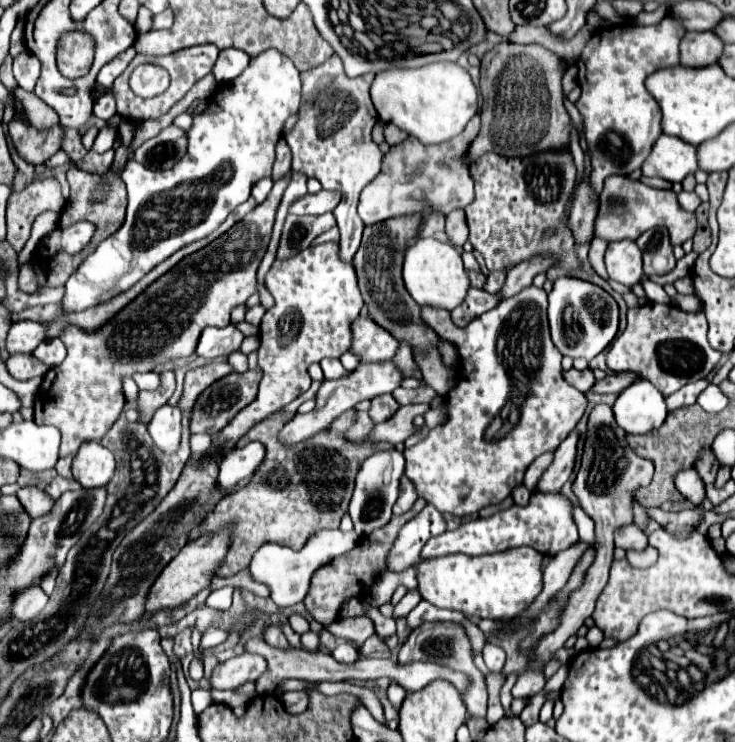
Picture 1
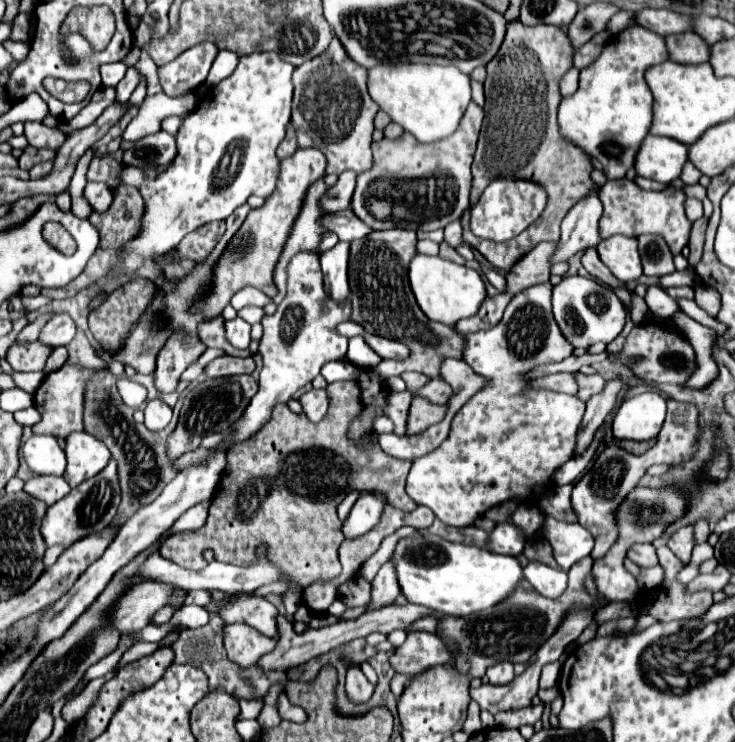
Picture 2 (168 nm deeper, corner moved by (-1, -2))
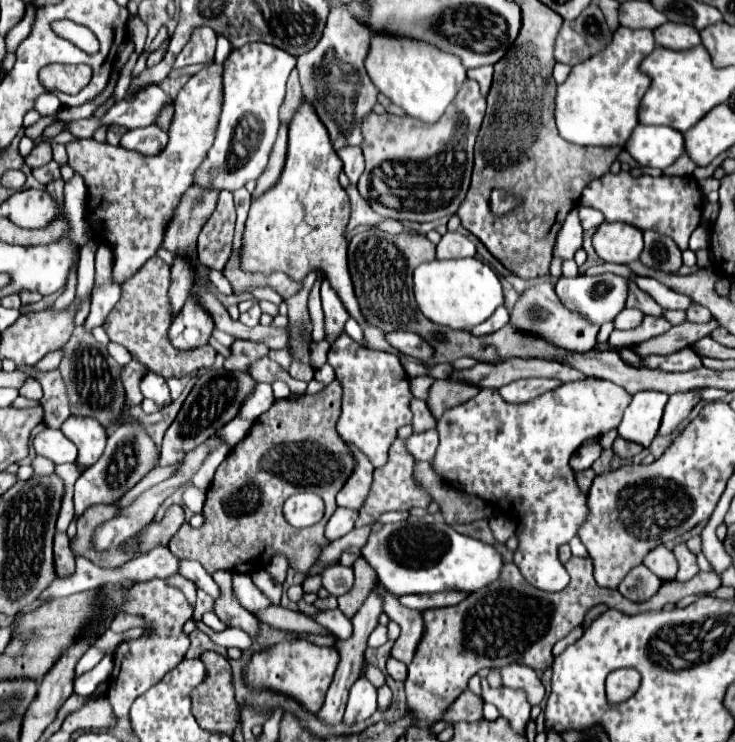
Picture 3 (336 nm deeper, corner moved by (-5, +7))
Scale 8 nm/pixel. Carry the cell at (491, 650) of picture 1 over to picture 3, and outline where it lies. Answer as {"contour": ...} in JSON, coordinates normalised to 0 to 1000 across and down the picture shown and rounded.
{"contour":[[[694,894],[678,902],[683,910],[683,923],[697,926],[697,929],[713,929],[718,937],[718,945],[724,950],[732,950],[740,942],[743,931],[735,915],[729,912],[727,902],[707,896],[707,894]]]}

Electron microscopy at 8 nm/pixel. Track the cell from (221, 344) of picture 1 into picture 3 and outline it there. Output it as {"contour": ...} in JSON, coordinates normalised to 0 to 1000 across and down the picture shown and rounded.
{"contour":[[[346,411],[340,419],[335,419],[335,422],[329,422],[329,425],[327,425],[327,435],[337,438],[337,441],[348,441],[348,438],[351,438],[351,433],[354,433],[354,425],[356,425],[354,414],[351,414],[351,411]]]}

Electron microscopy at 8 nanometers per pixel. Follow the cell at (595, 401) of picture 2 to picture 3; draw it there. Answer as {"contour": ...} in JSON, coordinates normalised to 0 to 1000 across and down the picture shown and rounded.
{"contour":[[[969,433],[963,438],[950,438],[950,435],[928,435],[922,441],[914,441],[912,446],[882,457],[876,462],[868,462],[860,468],[860,473],[871,481],[879,484],[882,478],[909,478],[914,473],[925,473],[931,468],[939,468],[947,462],[947,457],[955,457],[966,451],[977,441],[977,433]]]}

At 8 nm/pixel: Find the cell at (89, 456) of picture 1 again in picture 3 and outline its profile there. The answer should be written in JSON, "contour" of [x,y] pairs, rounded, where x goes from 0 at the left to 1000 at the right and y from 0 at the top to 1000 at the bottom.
{"contour":[[[95,559],[84,573],[84,584],[106,602],[106,627],[122,629],[141,611],[144,578],[136,575],[136,570],[131,570],[125,562]]]}

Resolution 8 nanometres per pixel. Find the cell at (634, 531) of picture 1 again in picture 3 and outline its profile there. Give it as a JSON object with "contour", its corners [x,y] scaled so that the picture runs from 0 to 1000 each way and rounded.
{"contour":[[[903,735],[882,743],[882,751],[876,751],[876,761],[890,775],[895,775],[901,780],[912,780],[912,783],[920,778],[920,770],[922,770],[922,759],[920,759],[917,745]]]}

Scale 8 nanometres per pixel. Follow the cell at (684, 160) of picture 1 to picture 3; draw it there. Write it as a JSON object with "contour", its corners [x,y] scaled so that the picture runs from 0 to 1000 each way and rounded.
{"contour":[[[882,171],[863,174],[852,204],[876,225],[912,225],[931,206],[931,185],[914,171]]]}

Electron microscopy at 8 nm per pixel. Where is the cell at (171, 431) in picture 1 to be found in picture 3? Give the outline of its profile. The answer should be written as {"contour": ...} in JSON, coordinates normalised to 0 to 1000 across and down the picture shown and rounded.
{"contour":[[[212,503],[199,505],[196,513],[193,513],[193,519],[190,519],[190,524],[193,524],[193,532],[196,532],[196,535],[207,538],[207,540],[210,540],[215,549],[220,549],[220,551],[234,543],[231,524],[229,524],[223,508],[218,508],[218,505],[212,505]]]}

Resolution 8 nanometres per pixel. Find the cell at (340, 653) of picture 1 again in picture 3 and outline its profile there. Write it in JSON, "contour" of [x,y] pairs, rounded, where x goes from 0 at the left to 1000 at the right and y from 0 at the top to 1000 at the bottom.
{"contour":[[[487,912],[484,920],[476,926],[468,972],[471,974],[493,972],[503,966],[509,958],[512,958],[512,926],[498,912]]]}

